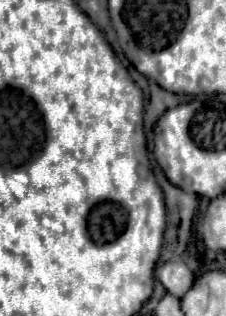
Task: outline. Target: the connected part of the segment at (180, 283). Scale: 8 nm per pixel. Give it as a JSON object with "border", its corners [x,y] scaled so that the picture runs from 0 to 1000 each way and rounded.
{"border":[[[743,823],[726,835],[699,835],[690,880],[717,892],[735,924],[752,924],[779,943],[805,943],[850,911],[858,892],[858,867],[796,823]]]}

